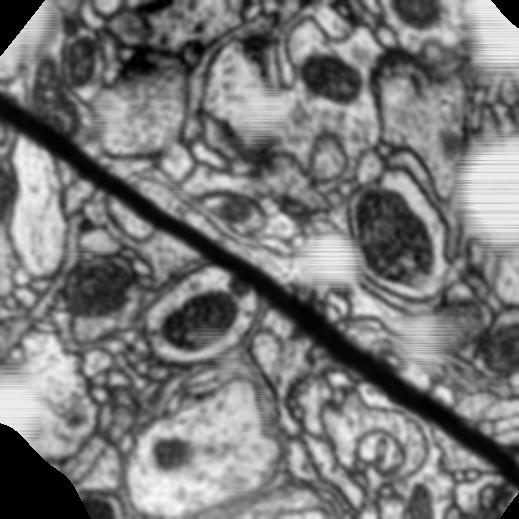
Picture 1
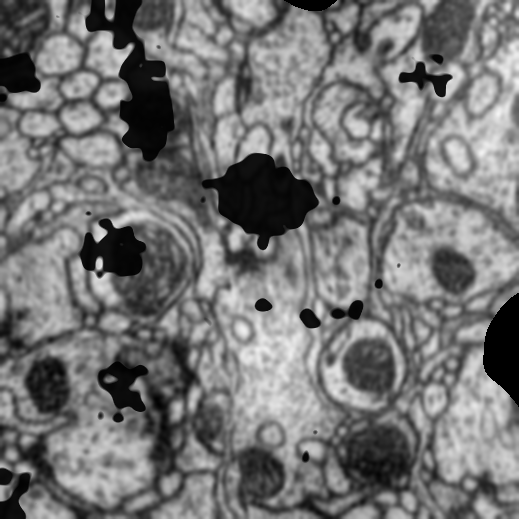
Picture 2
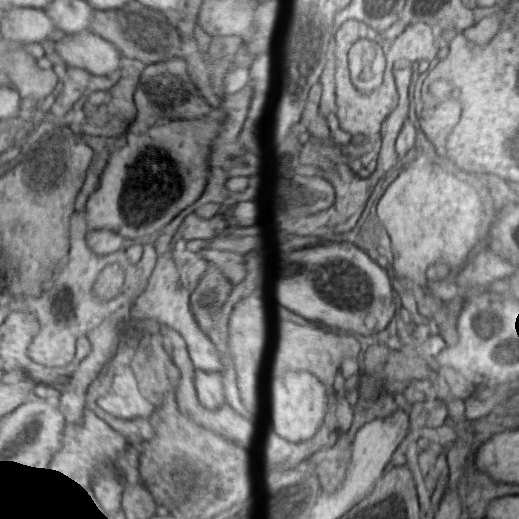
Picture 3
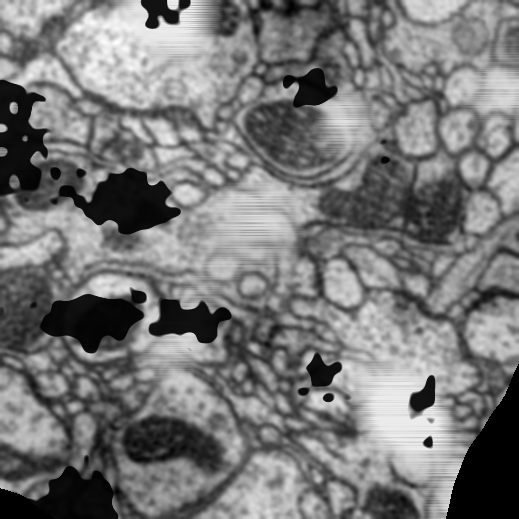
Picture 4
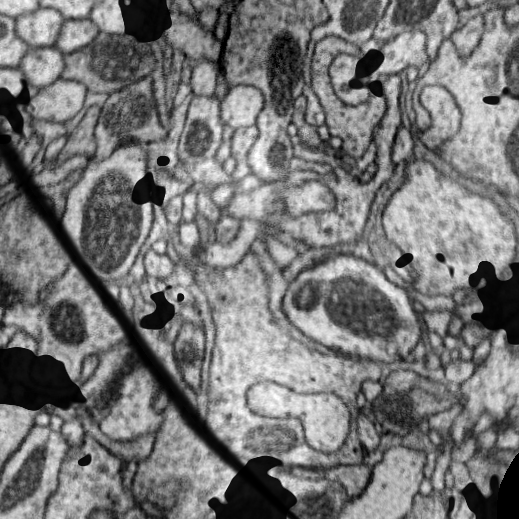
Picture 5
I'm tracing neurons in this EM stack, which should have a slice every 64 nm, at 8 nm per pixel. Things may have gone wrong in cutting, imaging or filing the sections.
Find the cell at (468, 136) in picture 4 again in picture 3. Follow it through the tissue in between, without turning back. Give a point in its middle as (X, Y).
(70, 14)

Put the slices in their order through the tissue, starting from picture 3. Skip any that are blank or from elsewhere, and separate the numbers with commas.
3, 5, 1, 2, 4

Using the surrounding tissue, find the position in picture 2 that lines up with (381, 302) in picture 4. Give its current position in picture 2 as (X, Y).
(256, 112)

